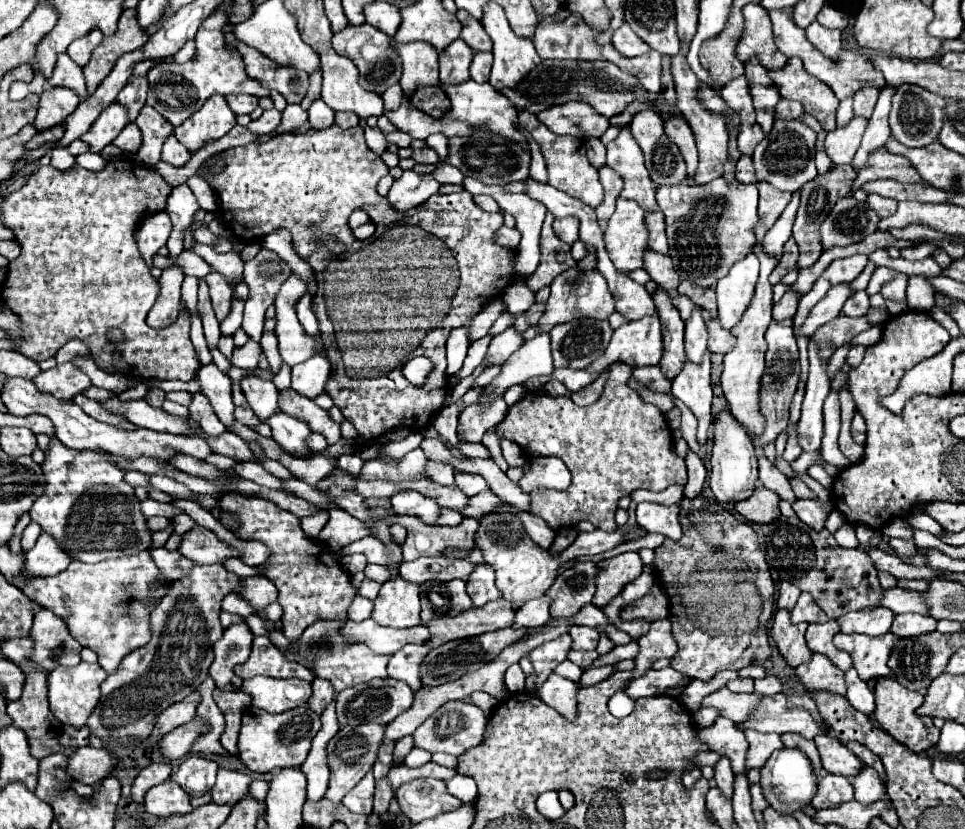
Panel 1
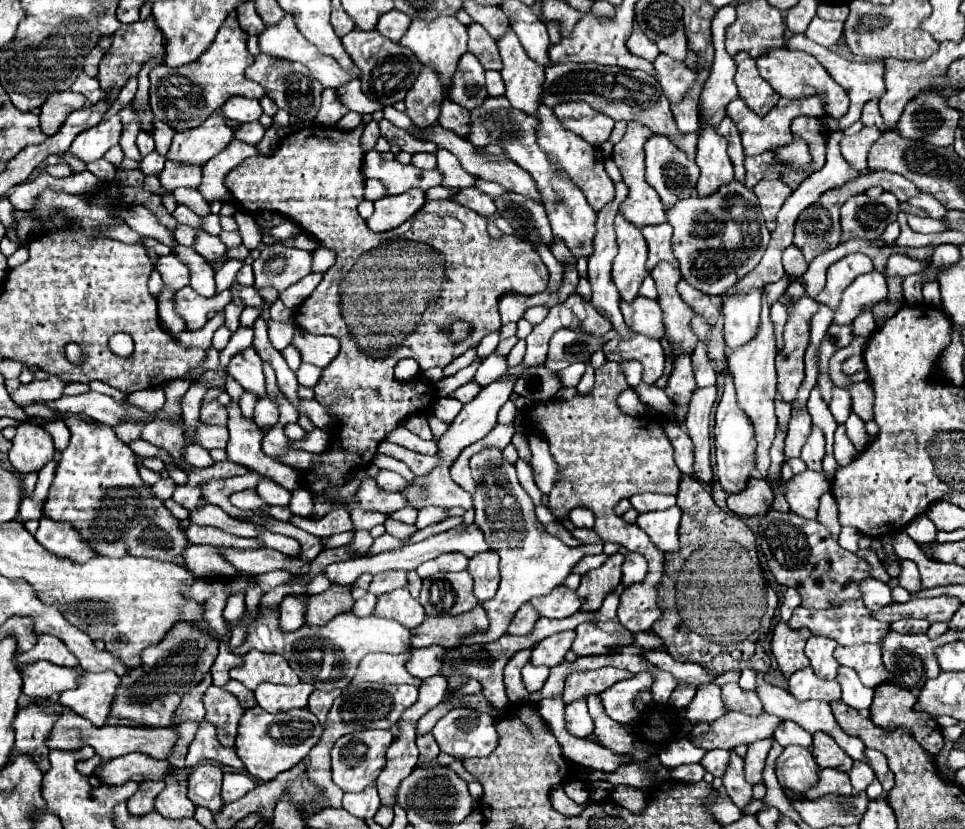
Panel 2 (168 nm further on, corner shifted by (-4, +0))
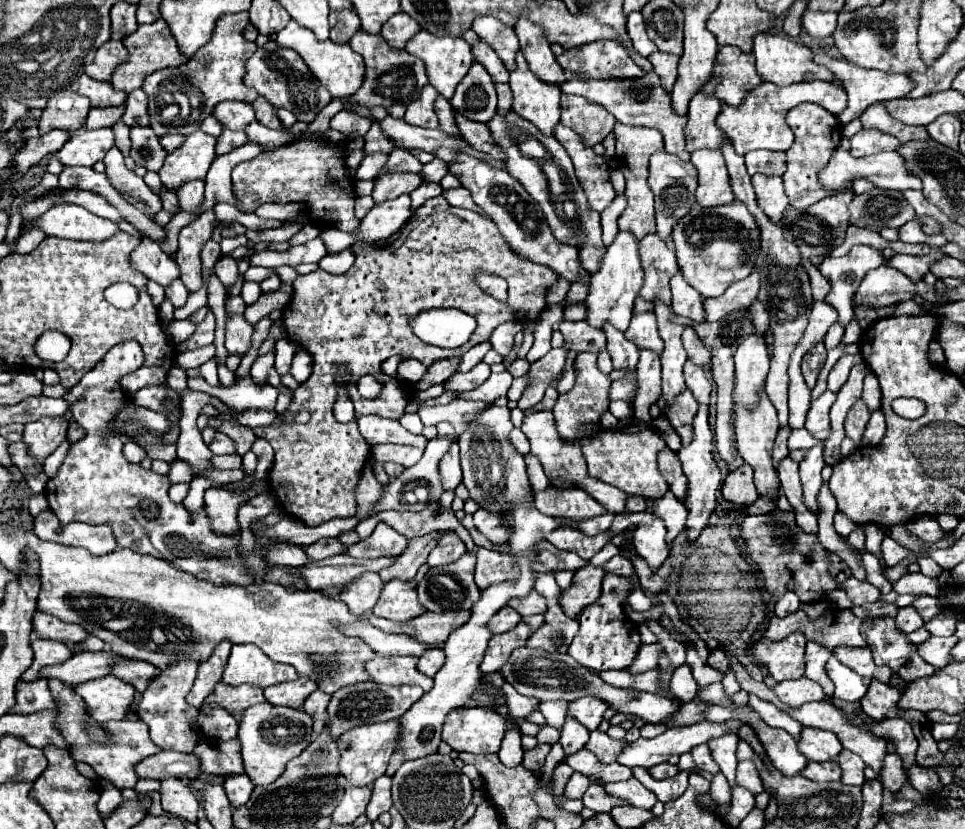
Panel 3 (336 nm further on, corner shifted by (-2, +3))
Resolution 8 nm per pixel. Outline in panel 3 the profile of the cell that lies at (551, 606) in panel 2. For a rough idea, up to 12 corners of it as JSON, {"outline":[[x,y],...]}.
{"outline":[[536,590],[508,600],[520,616],[544,614],[546,600]]}

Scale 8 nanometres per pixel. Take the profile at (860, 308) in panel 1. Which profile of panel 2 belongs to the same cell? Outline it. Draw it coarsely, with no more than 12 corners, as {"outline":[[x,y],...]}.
{"outline":[[862,309],[852,323],[854,335],[870,337],[876,329],[872,309]]}

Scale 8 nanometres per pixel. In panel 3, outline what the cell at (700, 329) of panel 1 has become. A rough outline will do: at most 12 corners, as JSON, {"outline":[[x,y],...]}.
{"outline":[[688,360],[684,380],[696,402],[708,404],[712,380]]}

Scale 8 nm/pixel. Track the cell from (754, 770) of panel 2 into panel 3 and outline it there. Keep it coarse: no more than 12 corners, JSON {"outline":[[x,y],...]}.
{"outline":[[738,764],[736,784],[754,796],[764,790],[756,766]]}

